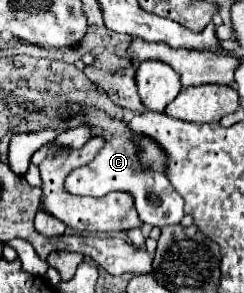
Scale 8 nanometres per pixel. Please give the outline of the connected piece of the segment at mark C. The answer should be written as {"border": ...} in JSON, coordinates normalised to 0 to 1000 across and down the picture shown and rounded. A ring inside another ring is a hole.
{"border":[[[283,355],[234,369],[234,403],[242,410],[316,410],[324,423],[365,430],[373,464],[406,464],[430,478],[422,505],[398,519],[389,546],[365,560],[307,573],[275,614],[266,614],[266,648],[291,669],[340,669],[340,676],[422,676],[447,662],[447,648],[488,648],[537,662],[553,683],[553,717],[570,724],[570,751],[611,771],[684,771],[684,765],[734,765],[750,730],[750,676],[701,642],[684,608],[652,587],[627,587],[611,573],[586,580],[570,560],[570,505],[553,485],[553,457],[520,437],[512,410],[455,403],[447,389],[398,375],[398,369],[357,369],[332,355]]]}

